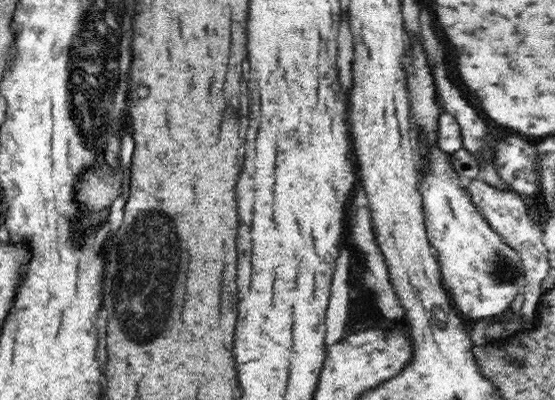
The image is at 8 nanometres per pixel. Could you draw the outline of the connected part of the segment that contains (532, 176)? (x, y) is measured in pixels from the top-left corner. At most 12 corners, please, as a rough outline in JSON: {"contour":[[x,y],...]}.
{"contour":[[520,137],[498,141],[491,162],[509,190],[539,189],[538,153]]}

